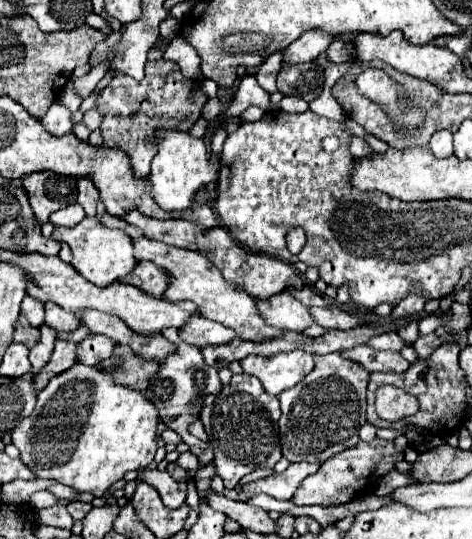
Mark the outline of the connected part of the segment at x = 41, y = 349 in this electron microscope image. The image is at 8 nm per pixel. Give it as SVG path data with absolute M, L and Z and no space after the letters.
M41 325L41 339L39 343L29 351L29 361L31 361L31 371L33 373L39 373L39 369L43 369L49 359L51 359L51 353L53 353L53 347L55 347L55 339L57 339L57 331L51 329L49 325Z

